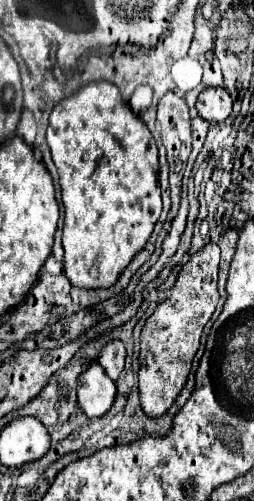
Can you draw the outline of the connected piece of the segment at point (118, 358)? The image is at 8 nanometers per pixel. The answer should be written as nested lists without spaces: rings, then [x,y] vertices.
[[[110,340],[102,350],[100,356],[96,358],[96,362],[100,362],[100,366],[104,368],[104,372],[116,380],[118,374],[124,368],[124,358],[126,358],[126,348],[120,340]]]

